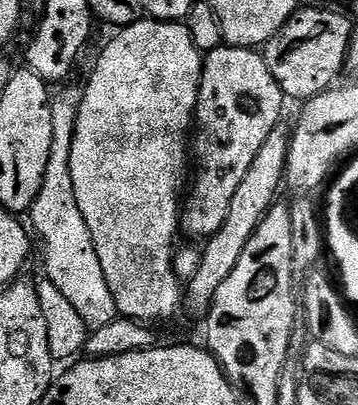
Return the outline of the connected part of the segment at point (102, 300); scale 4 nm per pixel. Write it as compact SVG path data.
M78 83L63 86L51 98L50 112L52 113L52 150L48 157L44 181L36 201L33 203L28 217L31 226L40 235L44 247L45 276L52 281L76 311L90 331L100 329L116 319L118 306L108 288L100 259L92 242L92 233L88 230L84 215L76 202L75 186L72 183L71 153L74 140L75 125L78 120L80 105L83 104L85 86Z

